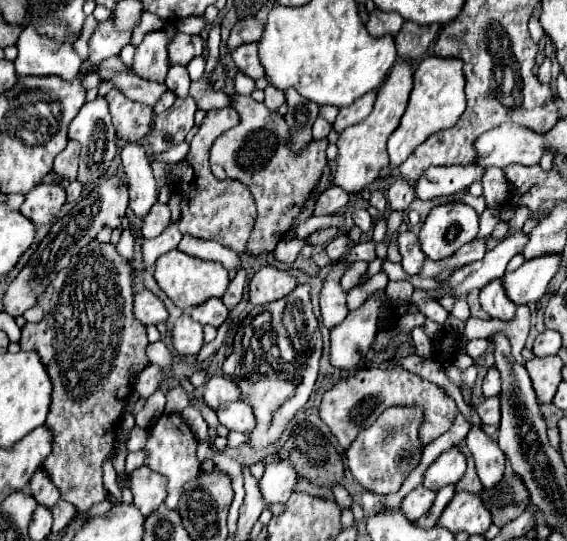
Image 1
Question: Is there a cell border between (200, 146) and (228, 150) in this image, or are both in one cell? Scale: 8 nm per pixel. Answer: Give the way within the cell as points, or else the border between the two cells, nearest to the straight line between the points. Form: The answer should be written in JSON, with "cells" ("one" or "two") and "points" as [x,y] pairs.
{"cells":"two","points":[[238,125],[224,132],[224,135],[221,135],[214,142],[210,150],[210,168],[213,175],[216,176]]}

